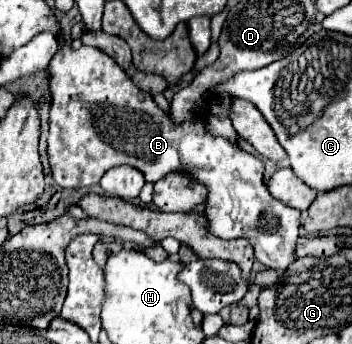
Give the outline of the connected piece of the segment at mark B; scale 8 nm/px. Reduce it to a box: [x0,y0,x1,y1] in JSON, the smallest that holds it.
[46,40,300,270]

